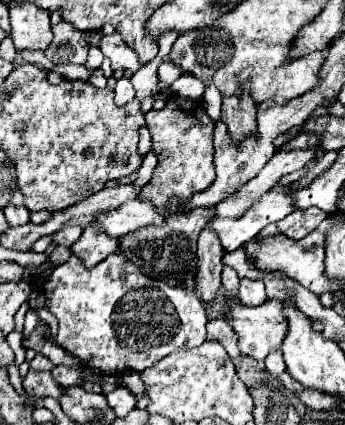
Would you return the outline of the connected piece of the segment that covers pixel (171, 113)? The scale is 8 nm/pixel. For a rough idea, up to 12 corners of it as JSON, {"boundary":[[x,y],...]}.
{"boundary":[[170,96],[146,122],[158,166],[138,200],[172,216],[216,178],[214,122]]}

